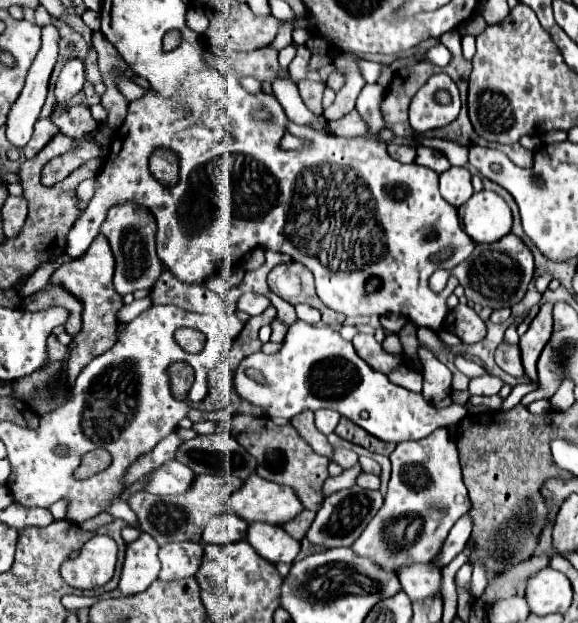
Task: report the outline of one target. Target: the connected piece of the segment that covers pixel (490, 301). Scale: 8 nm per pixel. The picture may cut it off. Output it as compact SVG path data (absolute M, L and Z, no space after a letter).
M508 233L492 245L476 245L472 255L452 269L452 275L458 277L470 303L478 303L490 309L512 307L524 297L526 287L534 275L534 257L520 237Z

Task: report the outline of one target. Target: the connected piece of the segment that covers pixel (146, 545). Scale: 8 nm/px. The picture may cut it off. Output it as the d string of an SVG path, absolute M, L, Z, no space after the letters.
M140 531L140 537L126 545L126 559L118 583L120 595L130 597L142 593L154 579L158 579L158 571L158 543L148 533Z

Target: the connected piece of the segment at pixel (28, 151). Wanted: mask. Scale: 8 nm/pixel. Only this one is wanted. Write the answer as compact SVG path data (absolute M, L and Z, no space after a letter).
M46 117L46 119L38 119L36 121L36 127L34 127L34 135L32 135L32 139L30 139L30 143L22 149L24 151L24 155L26 155L26 159L32 159L54 135L58 133L58 127L56 125L52 125L52 121L50 121L50 117Z

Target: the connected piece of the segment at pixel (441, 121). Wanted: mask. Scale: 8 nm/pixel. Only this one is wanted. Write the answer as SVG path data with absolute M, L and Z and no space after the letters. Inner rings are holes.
M439 73L428 79L428 83L424 83L420 91L414 95L410 103L410 125L414 131L424 133L430 129L446 127L458 117L458 113L460 113L458 87L446 73ZM440 89L446 89L450 93L450 103L446 103L446 107L436 99L436 93Z

